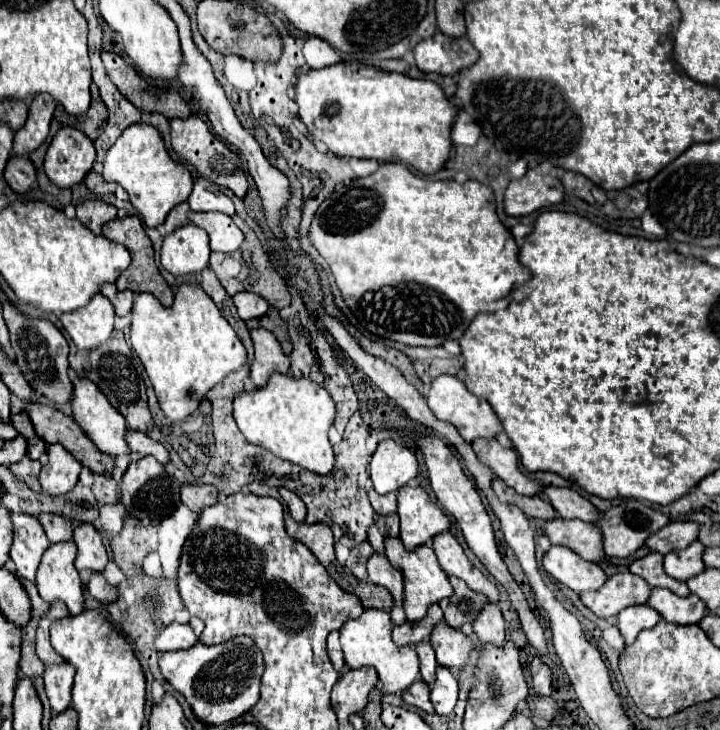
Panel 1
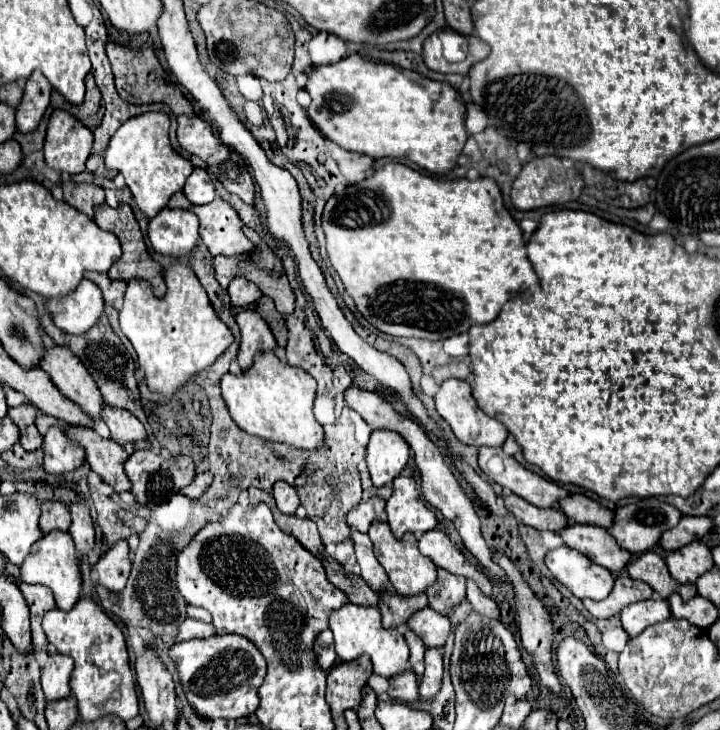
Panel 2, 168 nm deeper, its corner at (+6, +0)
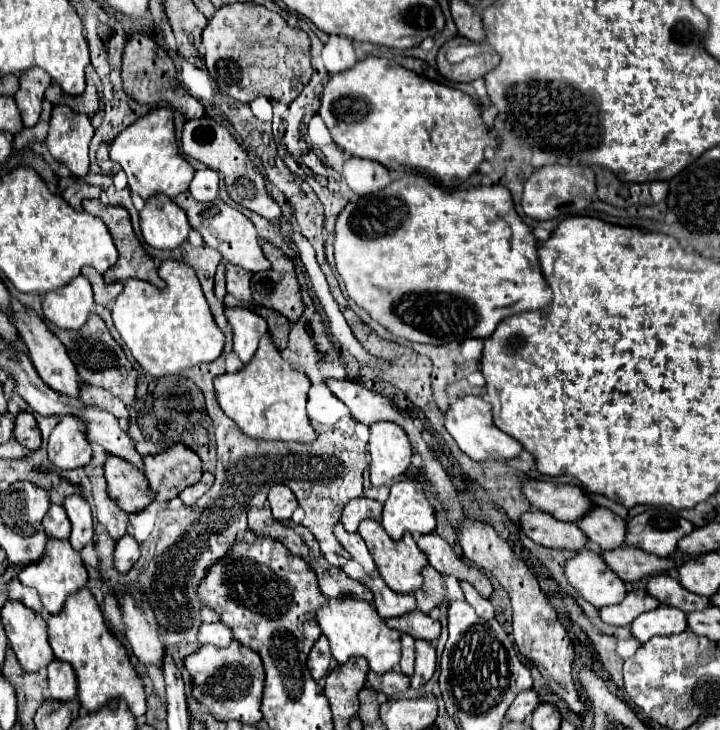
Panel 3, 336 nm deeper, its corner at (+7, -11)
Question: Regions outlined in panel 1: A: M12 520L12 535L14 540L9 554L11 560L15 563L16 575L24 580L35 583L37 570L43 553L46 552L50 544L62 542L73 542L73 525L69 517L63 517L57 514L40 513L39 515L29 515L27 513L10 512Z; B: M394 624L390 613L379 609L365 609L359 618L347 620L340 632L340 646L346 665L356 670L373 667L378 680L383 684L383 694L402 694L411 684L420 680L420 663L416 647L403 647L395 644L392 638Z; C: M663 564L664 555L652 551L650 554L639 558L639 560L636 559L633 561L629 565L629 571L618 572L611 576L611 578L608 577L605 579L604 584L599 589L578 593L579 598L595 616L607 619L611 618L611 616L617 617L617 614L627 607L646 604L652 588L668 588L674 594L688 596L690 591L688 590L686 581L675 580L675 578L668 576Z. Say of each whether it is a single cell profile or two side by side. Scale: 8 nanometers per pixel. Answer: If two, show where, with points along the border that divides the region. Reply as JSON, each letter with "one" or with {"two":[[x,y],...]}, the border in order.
{"A":{"two":[[37,515],[36,518],[50,543]]},"B":"one","C":{"two":[[629,571],[639,575],[651,588]]}}

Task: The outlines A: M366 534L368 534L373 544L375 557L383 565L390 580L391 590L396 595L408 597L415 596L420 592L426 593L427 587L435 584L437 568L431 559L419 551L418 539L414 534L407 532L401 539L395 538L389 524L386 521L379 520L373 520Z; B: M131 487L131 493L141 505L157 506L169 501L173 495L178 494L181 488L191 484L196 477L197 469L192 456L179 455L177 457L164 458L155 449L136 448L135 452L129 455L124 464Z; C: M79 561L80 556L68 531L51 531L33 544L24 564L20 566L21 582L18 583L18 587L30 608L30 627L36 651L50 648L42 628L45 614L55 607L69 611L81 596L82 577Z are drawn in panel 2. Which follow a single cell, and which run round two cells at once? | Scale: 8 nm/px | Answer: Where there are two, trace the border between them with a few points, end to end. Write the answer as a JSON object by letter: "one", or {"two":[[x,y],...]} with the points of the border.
{"A":"one","B":"one","C":{"two":[[21,581],[41,583],[47,586],[53,594],[56,606]]}}

